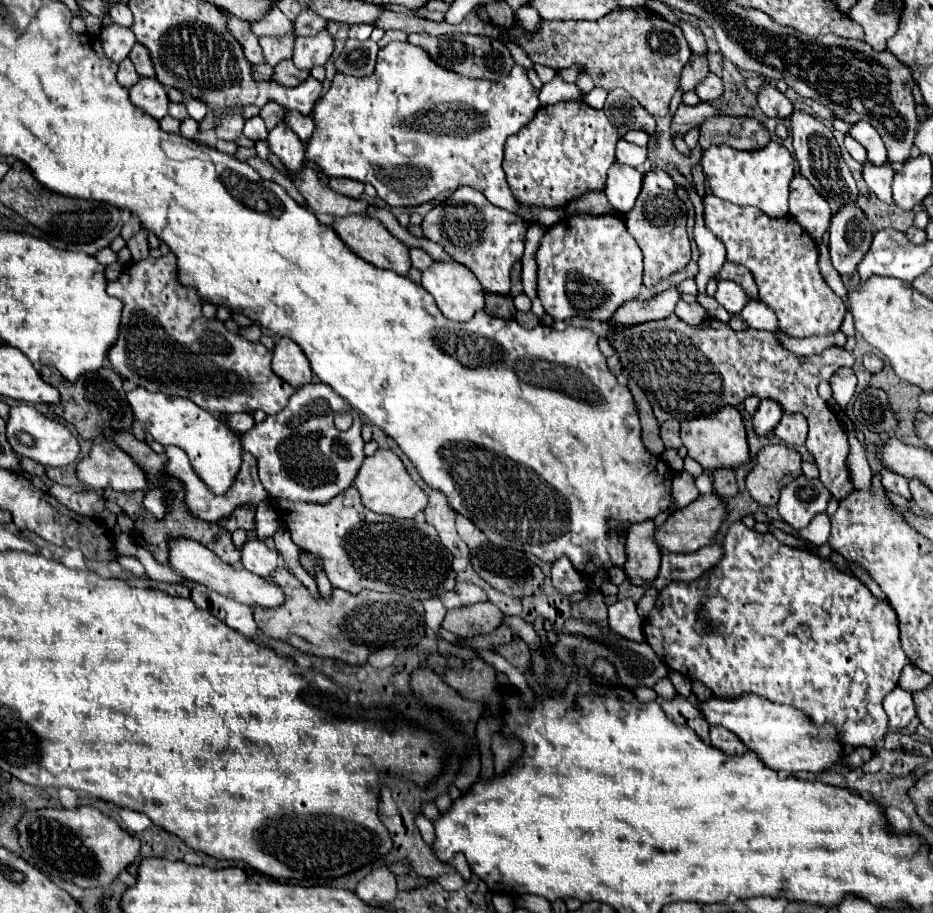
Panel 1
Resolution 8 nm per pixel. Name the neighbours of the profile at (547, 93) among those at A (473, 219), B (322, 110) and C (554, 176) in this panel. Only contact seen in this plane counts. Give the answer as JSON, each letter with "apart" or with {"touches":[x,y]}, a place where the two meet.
{"A":"apart","B":{"touches":[538,99]},"C":{"touches":[561,101]}}

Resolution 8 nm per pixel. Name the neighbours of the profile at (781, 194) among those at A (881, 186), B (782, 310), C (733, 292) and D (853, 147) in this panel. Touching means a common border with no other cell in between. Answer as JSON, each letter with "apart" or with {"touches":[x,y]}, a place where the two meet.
{"A":"apart","B":{"touches":[749,205]},"C":"apart","D":"apart"}

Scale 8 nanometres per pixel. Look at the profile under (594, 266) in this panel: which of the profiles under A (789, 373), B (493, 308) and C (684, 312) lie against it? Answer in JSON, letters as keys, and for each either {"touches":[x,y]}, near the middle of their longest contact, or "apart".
{"A":{"touches":[582,316]},"B":"apart","C":"apart"}

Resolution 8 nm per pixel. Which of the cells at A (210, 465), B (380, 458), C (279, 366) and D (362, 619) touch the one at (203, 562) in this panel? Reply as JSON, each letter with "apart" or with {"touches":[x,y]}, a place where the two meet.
{"A":"apart","B":"apart","C":"apart","D":{"touches":[274,606]}}

